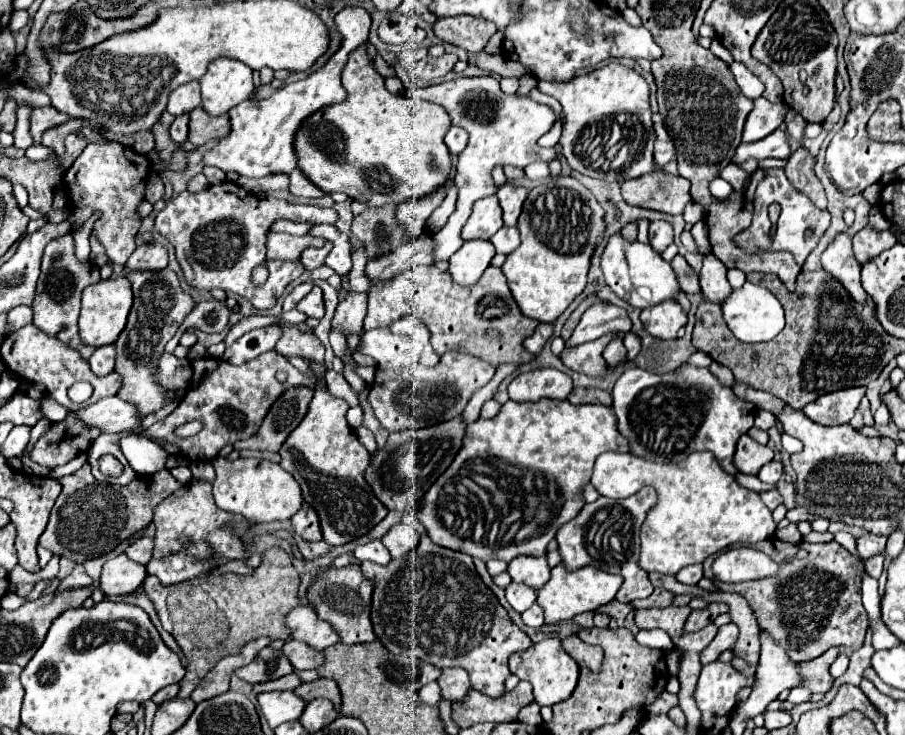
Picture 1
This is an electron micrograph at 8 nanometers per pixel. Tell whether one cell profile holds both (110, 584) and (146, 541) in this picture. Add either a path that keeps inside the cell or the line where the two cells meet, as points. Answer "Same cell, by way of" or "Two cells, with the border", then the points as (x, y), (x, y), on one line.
Two cells, with the border (125, 553), (131, 560), (134, 560), (135, 562), (138, 562), (142, 565), (146, 565)

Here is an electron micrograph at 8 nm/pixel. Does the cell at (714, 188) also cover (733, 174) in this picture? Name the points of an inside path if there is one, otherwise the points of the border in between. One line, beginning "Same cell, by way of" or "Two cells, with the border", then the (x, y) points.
Two cells, with the border (719, 177), (723, 178), (724, 181), (727, 181), (729, 182), (729, 184), (731, 184), (731, 186), (733, 187), (733, 193)

